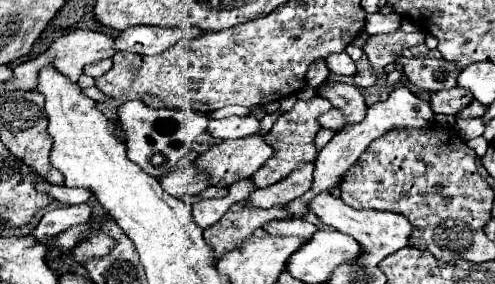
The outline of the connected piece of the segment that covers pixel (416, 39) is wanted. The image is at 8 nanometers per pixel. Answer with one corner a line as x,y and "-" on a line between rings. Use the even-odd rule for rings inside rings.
416,29
414,33
396,31
396,33
372,35
368,39
364,53
368,55
368,61
374,67
374,71
382,73
386,65
392,63
398,53
402,53
402,49
420,45
420,43
424,43
424,39
426,39
426,33
422,33
420,29

